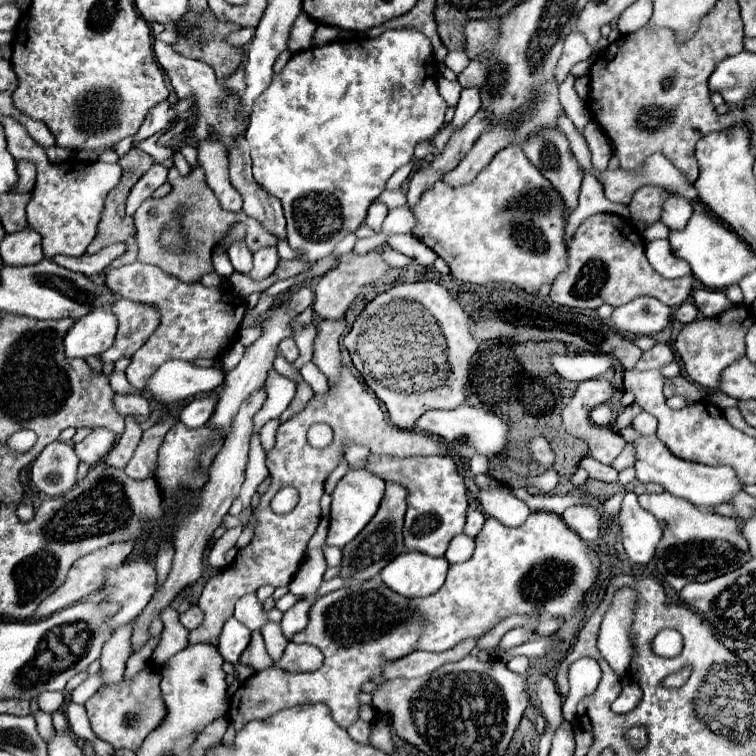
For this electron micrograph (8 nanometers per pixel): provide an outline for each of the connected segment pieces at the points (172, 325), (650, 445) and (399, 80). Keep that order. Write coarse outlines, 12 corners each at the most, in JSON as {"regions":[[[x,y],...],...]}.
{"regions":[[[152,264],[110,270],[112,292],[160,310],[132,354],[144,390],[168,360],[218,358],[236,340],[244,300],[186,284]],[[648,412],[632,420],[636,478],[696,506],[728,502],[730,466],[676,458]],[[418,30],[296,52],[254,180],[318,262],[444,126]]]}

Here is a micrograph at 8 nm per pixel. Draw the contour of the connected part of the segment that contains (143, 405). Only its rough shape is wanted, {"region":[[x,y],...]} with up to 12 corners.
{"region":[[114,396],[120,414],[150,414],[142,396]]}

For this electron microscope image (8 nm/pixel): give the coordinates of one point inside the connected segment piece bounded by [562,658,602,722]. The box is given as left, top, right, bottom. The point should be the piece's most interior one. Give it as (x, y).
(585, 674)

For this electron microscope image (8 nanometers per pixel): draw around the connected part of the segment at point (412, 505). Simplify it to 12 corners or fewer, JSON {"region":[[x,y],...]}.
{"region":[[448,456],[380,458],[364,468],[408,488],[404,544],[444,556],[466,522]]}

